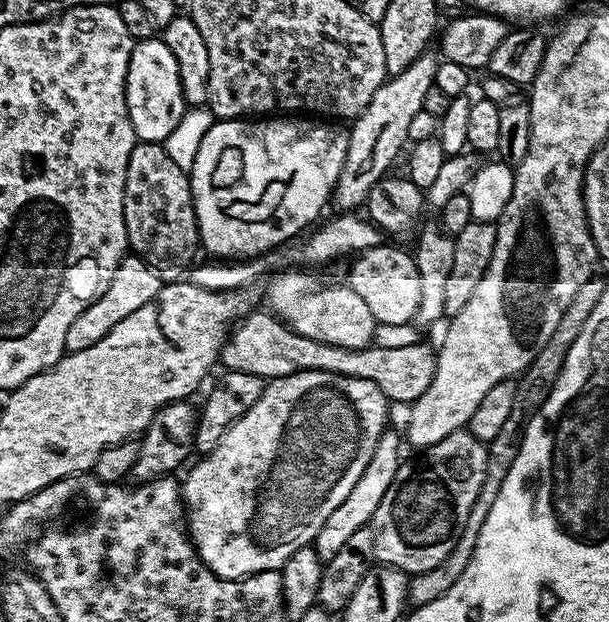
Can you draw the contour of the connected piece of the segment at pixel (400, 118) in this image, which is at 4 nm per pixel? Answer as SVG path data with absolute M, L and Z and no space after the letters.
M425 53L416 57L416 61L412 61L412 65L404 69L404 73L386 78L380 89L372 93L372 101L368 101L365 109L353 120L354 128L351 126L348 131L348 153L344 157L344 165L340 169L340 177L332 196L333 206L338 206L339 212L357 212L365 204L372 185L385 179L393 168L390 166L397 161L398 154L399 159L403 154L408 143L408 124L412 117L416 117L416 113L423 111L424 97L428 94L428 89L434 86L434 74L439 60L433 59L431 55Z

